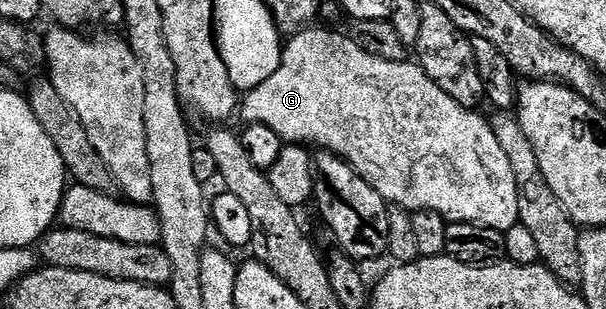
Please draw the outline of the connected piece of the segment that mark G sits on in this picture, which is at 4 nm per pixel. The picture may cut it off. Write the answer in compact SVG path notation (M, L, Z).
M307 26L302 31L293 33L285 41L280 58L280 70L276 70L276 74L272 74L268 82L256 86L241 97L240 116L243 116L246 124L272 126L272 130L276 130L276 134L280 134L280 138L286 144L303 146L315 144L313 146L315 149L336 153L342 160L347 160L361 174L364 182L368 182L368 186L372 186L376 194L385 198L387 204L404 208L411 214L420 210L432 210L439 212L448 222L479 224L505 233L519 223L520 202L518 201L516 174L512 174L512 162L508 162L508 154L504 154L493 126L485 115L481 116L481 111L461 108L456 102L452 102L452 98L448 98L448 94L444 94L444 90L440 90L440 86L436 86L436 82L432 82L432 78L428 78L428 74L417 63L388 62L384 58L376 58L368 54L368 50L360 50L360 46L356 46L356 42L352 42L352 38L345 31L329 32L326 28L318 27Z

